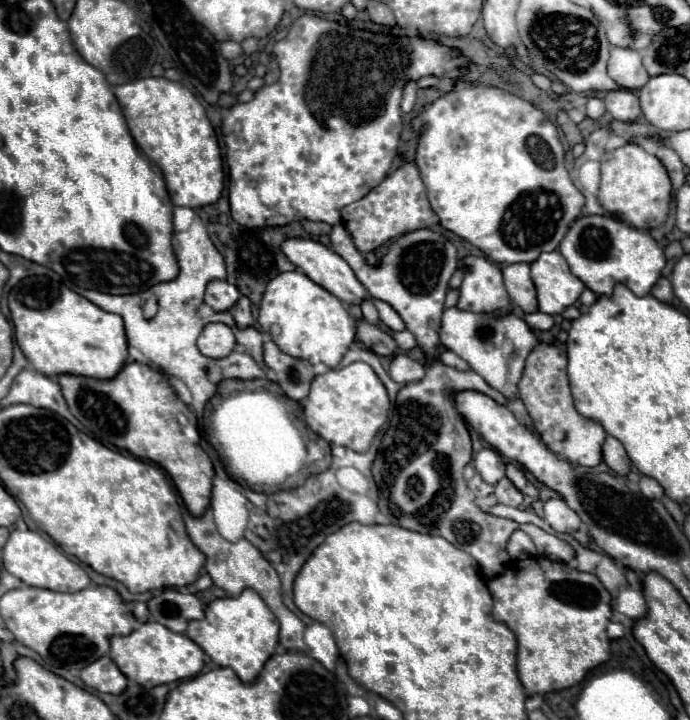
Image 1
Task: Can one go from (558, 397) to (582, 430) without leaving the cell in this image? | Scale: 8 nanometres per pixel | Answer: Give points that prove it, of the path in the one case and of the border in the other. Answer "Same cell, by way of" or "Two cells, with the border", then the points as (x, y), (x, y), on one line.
Same cell, by way of (570, 414)

